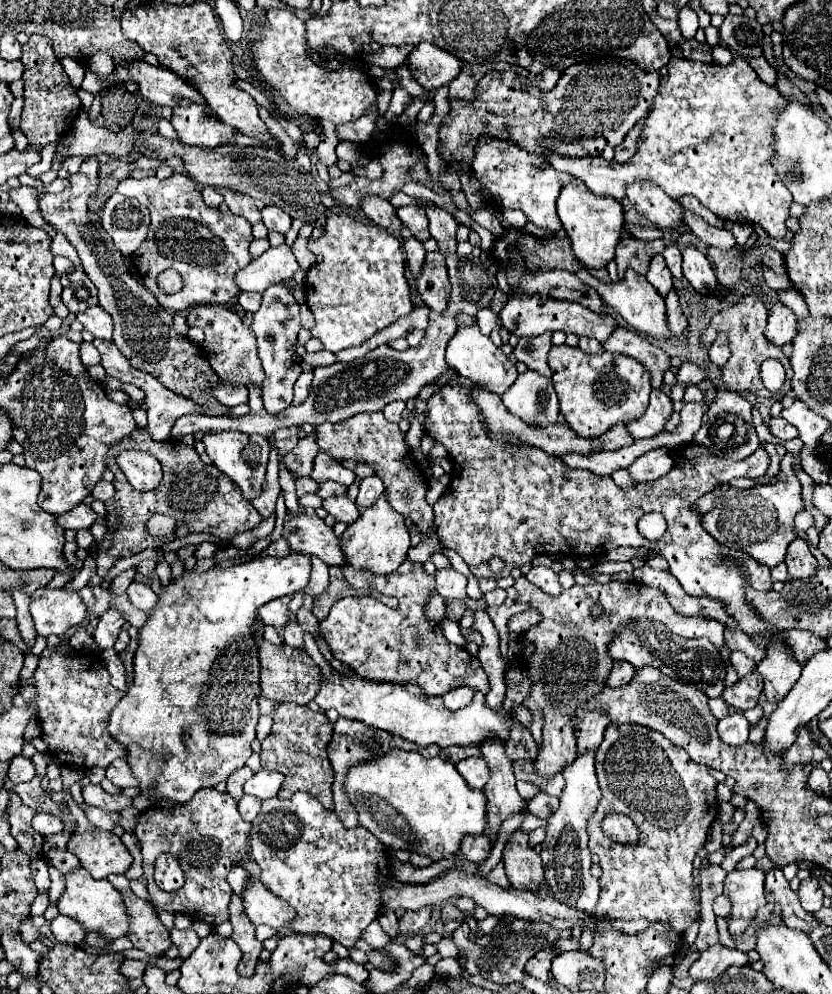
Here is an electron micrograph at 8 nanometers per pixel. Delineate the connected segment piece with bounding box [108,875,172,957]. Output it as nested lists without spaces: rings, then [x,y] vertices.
[[[112,875],[112,877],[108,877],[108,881],[124,897],[124,903],[126,903],[126,909],[130,915],[128,939],[134,943],[134,947],[142,949],[144,953],[154,955],[154,957],[164,955],[172,947],[172,941],[170,941],[168,931],[160,923],[156,909],[148,901],[136,897],[130,891],[130,885],[128,885],[130,881],[124,875]]]

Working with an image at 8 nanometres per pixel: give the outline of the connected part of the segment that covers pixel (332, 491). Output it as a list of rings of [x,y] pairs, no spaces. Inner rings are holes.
[[[326,481],[326,483],[320,485],[320,491],[316,495],[326,499],[326,497],[332,497],[332,495],[346,495],[346,489],[348,487],[344,487],[344,485],[336,485],[334,481]]]

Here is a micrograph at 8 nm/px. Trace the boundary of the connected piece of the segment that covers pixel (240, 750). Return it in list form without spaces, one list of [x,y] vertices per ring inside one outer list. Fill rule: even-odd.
[[[290,553],[286,557],[262,557],[204,573],[185,570],[184,577],[172,581],[162,591],[150,619],[140,629],[132,687],[114,707],[108,725],[112,737],[126,745],[128,763],[140,781],[142,793],[186,803],[198,789],[214,787],[246,765],[246,759],[252,755],[250,743],[256,737],[260,697],[260,661],[250,627],[264,603],[304,589],[310,581],[310,571],[310,555]],[[152,781],[156,783],[154,789],[150,789]]]

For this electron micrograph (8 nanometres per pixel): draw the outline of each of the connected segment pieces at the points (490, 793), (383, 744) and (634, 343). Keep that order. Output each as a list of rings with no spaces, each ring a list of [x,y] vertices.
[[[486,741],[482,745],[484,759],[490,767],[490,779],[484,785],[488,797],[488,827],[492,835],[498,835],[500,825],[514,813],[526,811],[526,801],[516,791],[516,779],[512,773],[512,761],[504,755],[502,741]]]
[[[340,717],[334,723],[334,735],[332,735],[332,741],[328,743],[328,759],[330,759],[330,765],[334,769],[334,805],[336,805],[334,807],[334,813],[344,823],[344,827],[352,829],[352,827],[358,827],[360,825],[358,823],[358,817],[356,817],[356,809],[352,809],[352,803],[348,801],[348,795],[344,795],[344,779],[346,779],[348,769],[352,765],[360,765],[360,763],[372,761],[372,759],[376,759],[380,755],[386,755],[390,749],[396,749],[402,743],[404,743],[404,739],[394,737],[390,733],[384,733],[382,729],[364,725],[362,721]]]
[[[620,327],[604,343],[604,349],[610,351],[610,353],[622,353],[622,355],[634,357],[650,373],[652,387],[654,389],[660,389],[662,387],[662,377],[670,369],[670,357],[660,347],[652,345],[648,339],[640,337],[634,331],[628,331],[628,329],[622,329]]]

